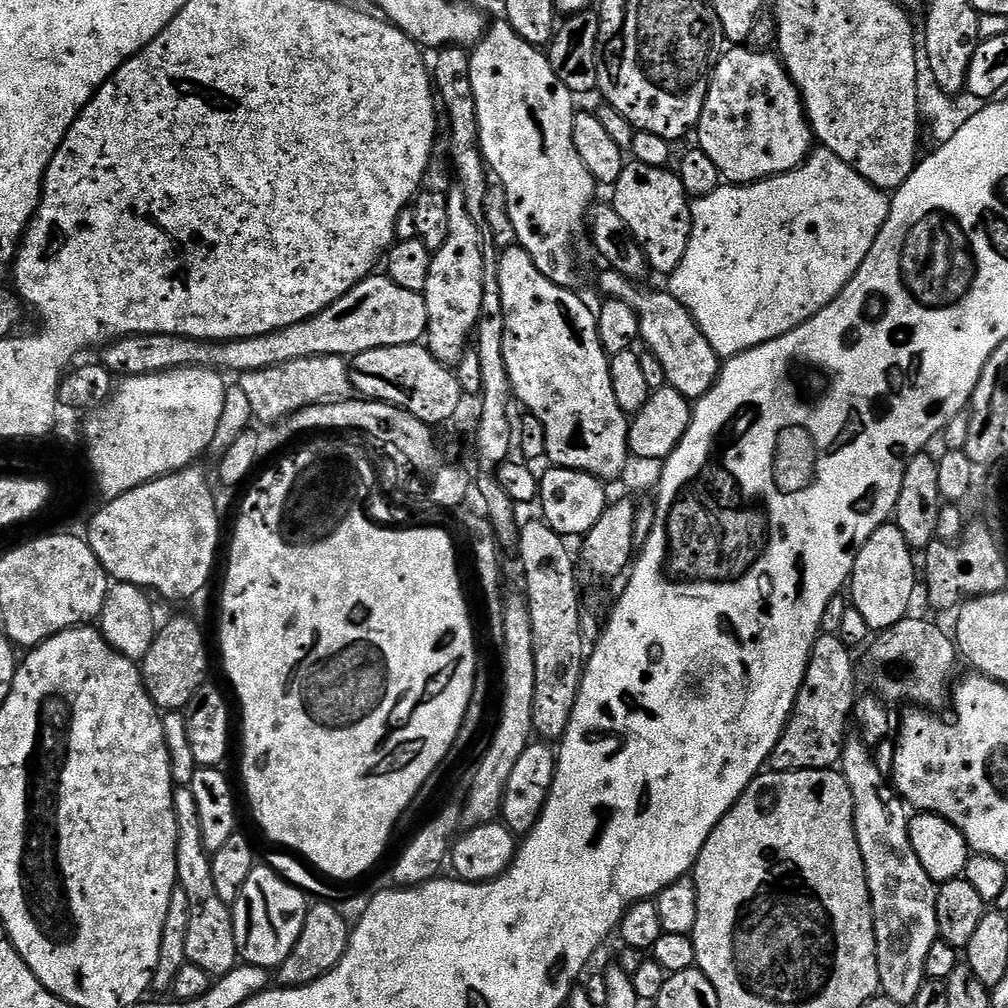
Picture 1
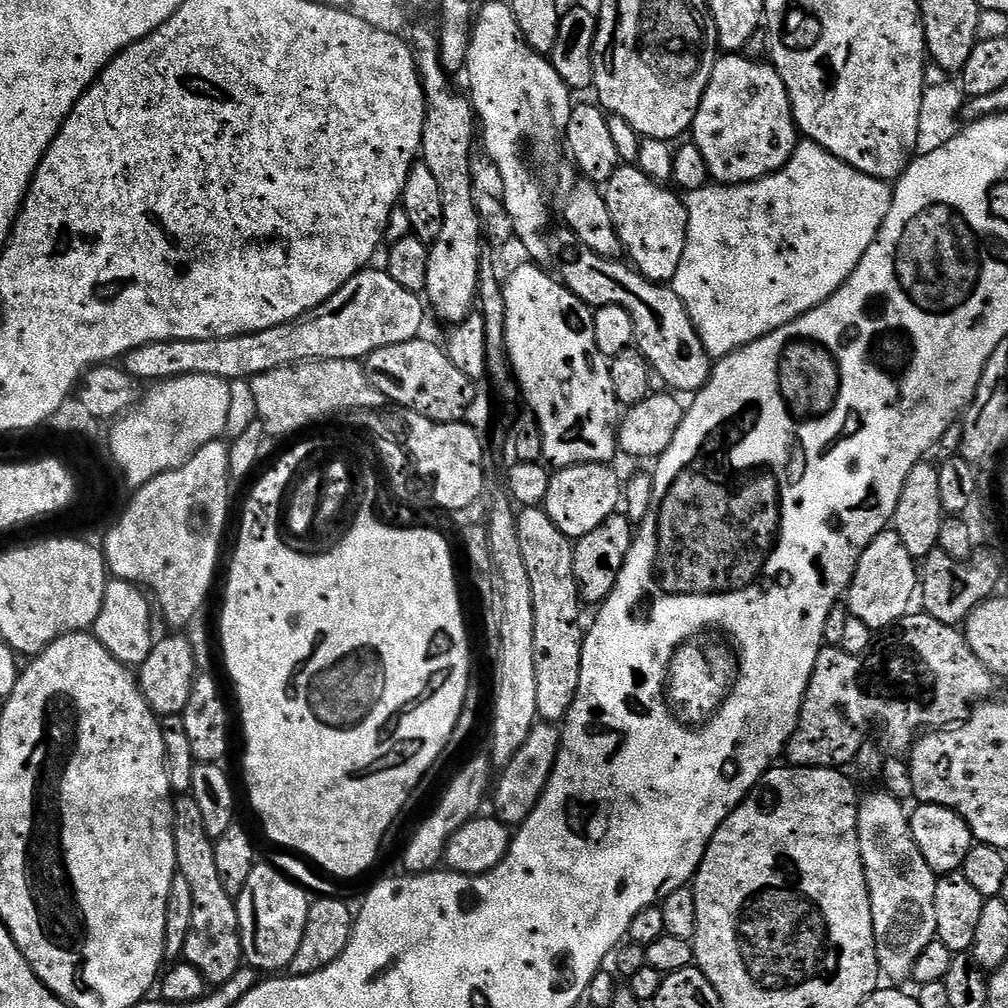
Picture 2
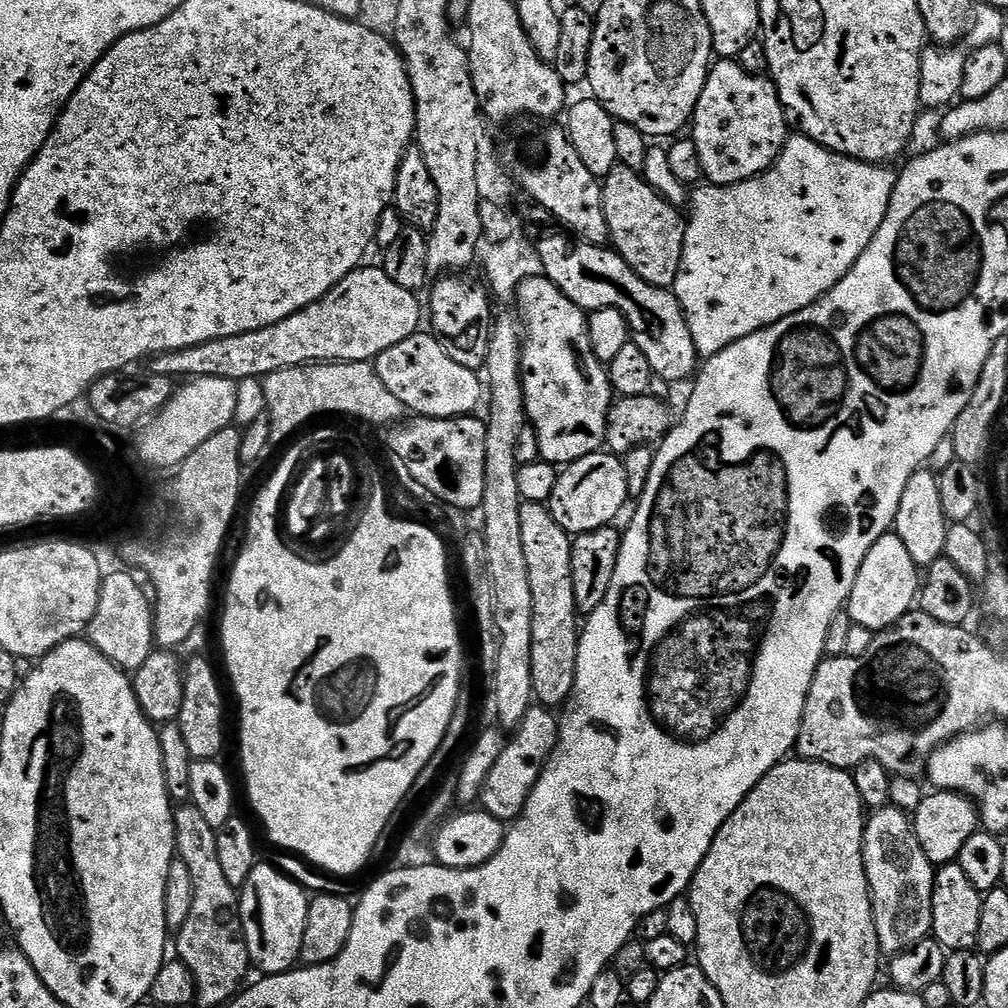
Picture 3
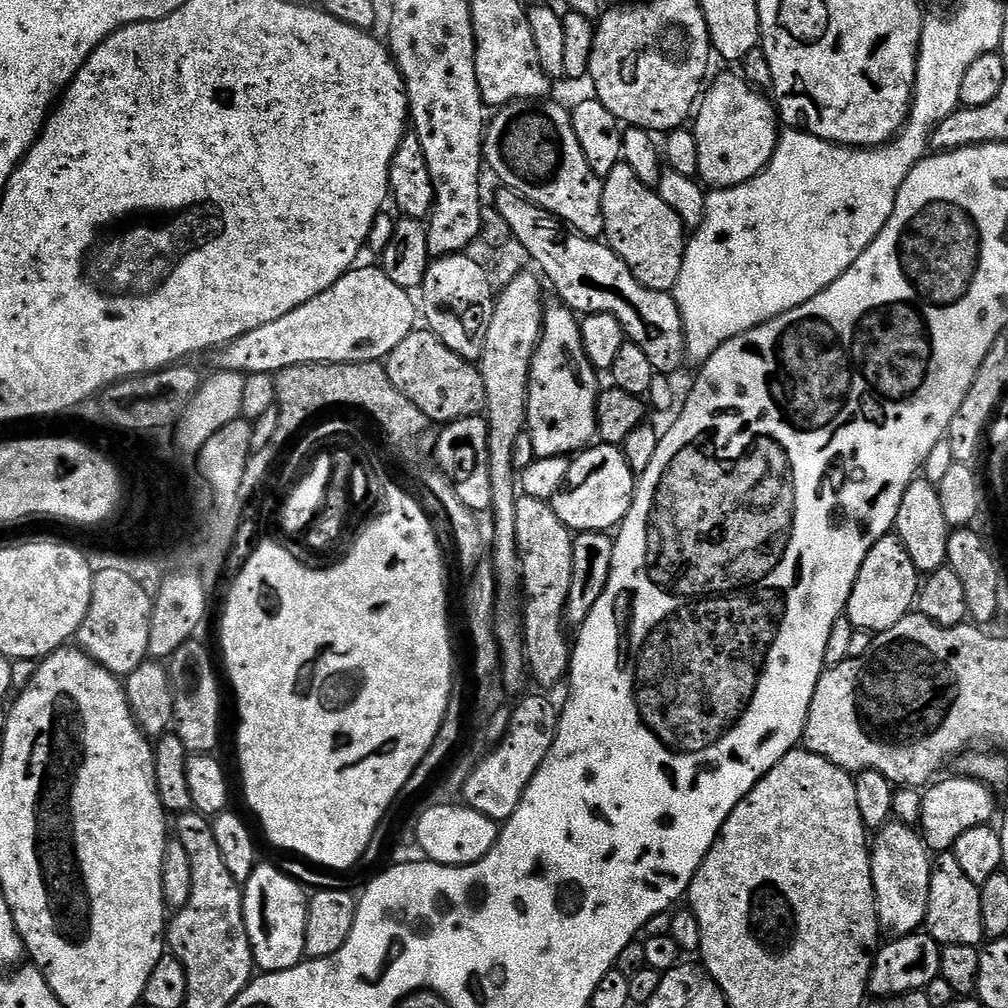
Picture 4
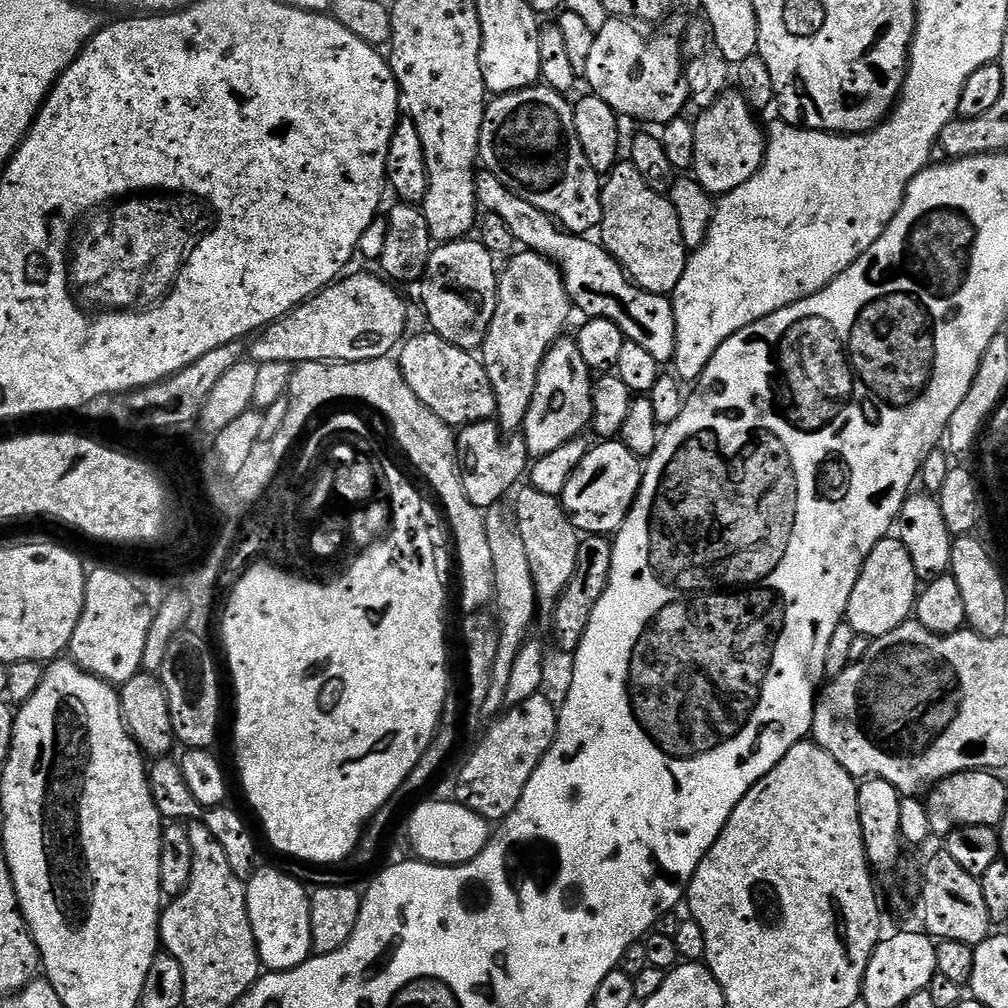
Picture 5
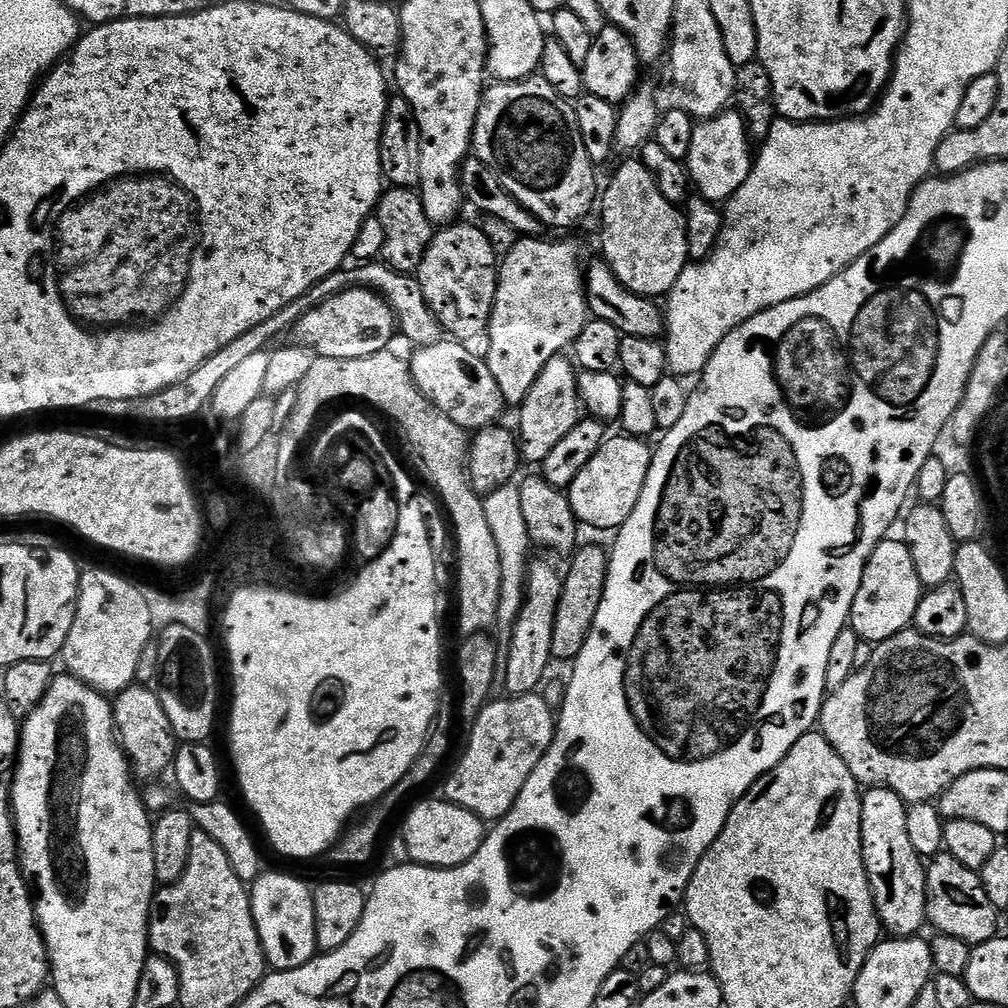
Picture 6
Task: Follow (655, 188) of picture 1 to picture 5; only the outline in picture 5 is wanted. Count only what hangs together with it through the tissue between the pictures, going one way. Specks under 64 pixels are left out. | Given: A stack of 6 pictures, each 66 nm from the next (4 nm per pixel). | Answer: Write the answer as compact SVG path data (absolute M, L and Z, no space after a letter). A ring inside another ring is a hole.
M620 162L607 173L600 190L600 201L602 222L598 236L604 249L642 290L668 296L678 286L682 270L686 270L690 249L682 242L682 226L667 195L650 190L633 164Z

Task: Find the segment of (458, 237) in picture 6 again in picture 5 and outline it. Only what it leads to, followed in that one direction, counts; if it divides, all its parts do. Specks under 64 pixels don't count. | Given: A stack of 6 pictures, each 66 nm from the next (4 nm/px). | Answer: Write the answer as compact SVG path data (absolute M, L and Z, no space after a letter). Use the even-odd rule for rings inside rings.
M476 238L441 244L433 247L424 278L418 284L420 304L424 307L425 318L428 319L427 327L442 338L446 338L446 342L467 352L483 349L484 339L490 330L490 322L494 318L494 306L498 298L498 264L496 268L492 260L495 260L493 253L488 252L486 246Z

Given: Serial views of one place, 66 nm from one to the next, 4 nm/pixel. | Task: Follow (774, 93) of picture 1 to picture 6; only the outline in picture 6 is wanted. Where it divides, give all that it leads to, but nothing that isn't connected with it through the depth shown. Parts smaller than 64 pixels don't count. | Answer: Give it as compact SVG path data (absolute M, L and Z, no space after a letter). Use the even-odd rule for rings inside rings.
M725 110L697 123L686 167L691 183L699 195L713 202L727 202L736 193L738 186L746 182L746 178L752 173L753 163L754 144L739 112Z

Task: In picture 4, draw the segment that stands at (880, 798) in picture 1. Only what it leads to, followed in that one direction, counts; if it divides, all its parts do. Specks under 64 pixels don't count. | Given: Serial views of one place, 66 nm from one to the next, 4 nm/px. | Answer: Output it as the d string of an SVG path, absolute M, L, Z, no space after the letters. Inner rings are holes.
M888 822L875 833L870 851L876 891L876 913L881 929L892 938L911 936L912 933L921 931L930 902L933 857L928 845L913 825Z

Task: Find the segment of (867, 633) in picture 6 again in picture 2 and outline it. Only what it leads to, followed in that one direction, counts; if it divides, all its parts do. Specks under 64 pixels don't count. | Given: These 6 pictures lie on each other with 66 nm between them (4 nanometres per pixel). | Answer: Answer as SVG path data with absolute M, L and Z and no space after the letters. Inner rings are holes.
M885 530L872 539L870 546L866 546L852 575L852 582L848 585L846 603L852 618L861 619L872 630L888 630L896 621L909 615L917 592L917 561L910 554L910 550L902 546L902 538L898 538L895 530Z

